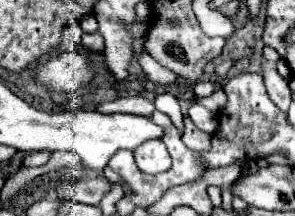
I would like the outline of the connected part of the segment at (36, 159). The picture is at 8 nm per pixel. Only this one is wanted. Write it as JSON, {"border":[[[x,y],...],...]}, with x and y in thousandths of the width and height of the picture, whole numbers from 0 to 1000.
{"border":[[[142,694],[142,704],[108,704],[88,722],[81,741],[81,769],[136,769],[136,759],[156,759],[163,731],[176,722],[169,694]]]}

